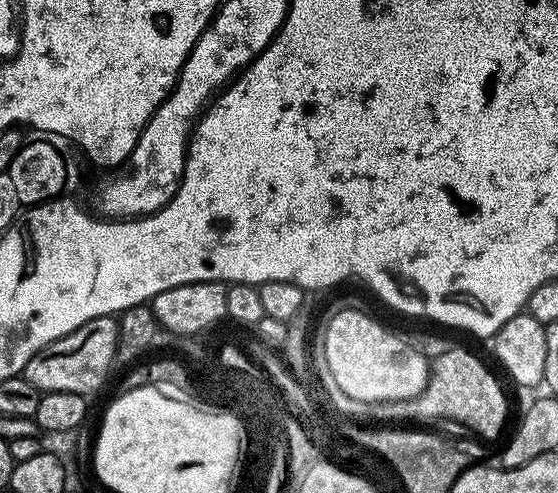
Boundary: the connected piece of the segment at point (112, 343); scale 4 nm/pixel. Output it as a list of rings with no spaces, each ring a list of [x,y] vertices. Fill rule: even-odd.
[[[110,315],[108,317],[96,317],[55,339],[47,347],[40,349],[31,360],[25,364],[23,376],[29,380],[41,393],[54,393],[55,391],[71,391],[72,393],[92,394],[92,389],[97,389],[105,381],[109,368],[114,368],[113,356],[117,350],[117,323],[118,318]]]

